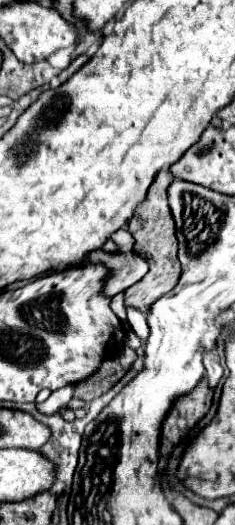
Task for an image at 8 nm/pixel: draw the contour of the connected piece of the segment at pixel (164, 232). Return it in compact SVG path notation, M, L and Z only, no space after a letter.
M160 169L154 183L148 189L144 203L140 203L140 207L136 209L134 217L128 223L128 231L134 237L134 251L138 255L144 255L144 259L148 259L150 269L148 269L148 275L144 275L144 279L140 279L140 283L136 283L134 287L128 287L124 295L126 295L126 305L136 307L142 313L148 313L150 305L178 283L180 271L182 271L178 260L176 227L174 227L174 219L166 201L166 189L172 183L172 179L174 175L168 169Z

